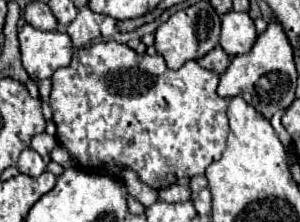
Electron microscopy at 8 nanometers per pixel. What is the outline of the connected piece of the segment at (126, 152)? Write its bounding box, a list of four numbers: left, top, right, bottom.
[50,42,228,190]

